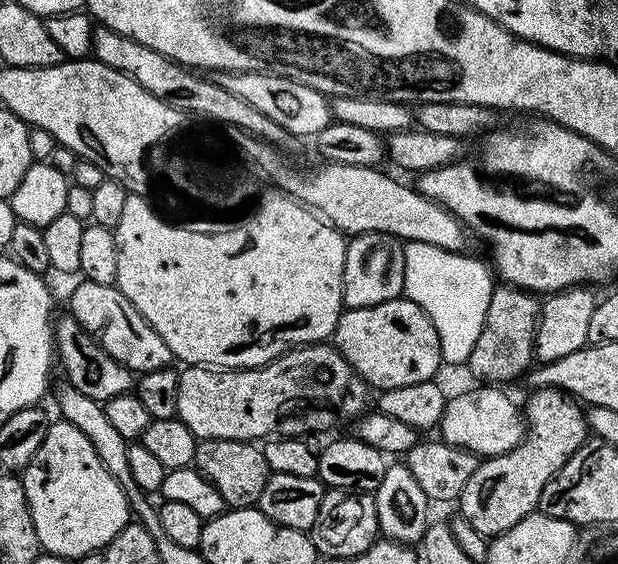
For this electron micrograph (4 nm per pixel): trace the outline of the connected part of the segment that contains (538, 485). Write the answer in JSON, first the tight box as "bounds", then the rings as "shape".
{"bounds":[459,389,590,536],"shape":[[[534,389],[529,403],[524,403],[525,438],[511,452],[484,459],[475,476],[467,480],[459,499],[460,517],[475,528],[475,532],[496,536],[515,528],[519,520],[534,513],[541,505],[543,488],[567,464],[567,460],[590,437],[586,411],[578,399],[563,390]]]}

